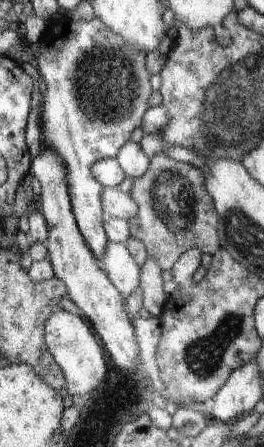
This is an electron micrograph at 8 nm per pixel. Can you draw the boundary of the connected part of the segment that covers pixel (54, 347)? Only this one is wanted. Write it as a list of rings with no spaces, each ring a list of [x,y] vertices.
[[[55,308],[54,315],[45,323],[45,343],[56,360],[61,378],[66,380],[68,396],[73,399],[78,393],[90,393],[106,375],[106,361],[102,347],[94,339],[90,327],[74,313]]]

